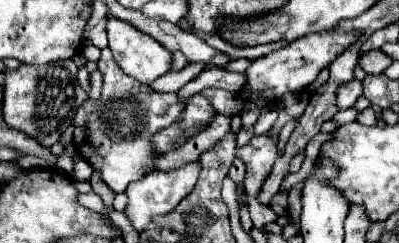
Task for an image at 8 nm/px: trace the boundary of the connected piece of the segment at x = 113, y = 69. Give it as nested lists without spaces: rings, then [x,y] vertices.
[[[103,48],[99,58],[99,72],[103,76],[103,92],[99,102],[83,104],[75,116],[75,148],[83,154],[83,158],[101,172],[103,182],[115,192],[125,192],[129,182],[141,180],[147,172],[151,172],[153,150],[151,136],[173,124],[183,110],[183,102],[177,94],[161,94],[153,92],[147,84],[133,80],[133,76],[125,74],[121,66],[113,60],[111,50]]]

